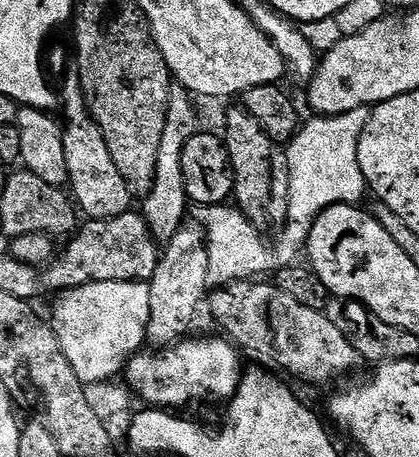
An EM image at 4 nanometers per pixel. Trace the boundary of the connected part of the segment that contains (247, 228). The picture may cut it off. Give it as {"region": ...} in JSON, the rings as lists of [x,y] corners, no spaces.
{"region":[[[360,106],[359,108],[355,108],[351,112],[343,112],[342,114],[331,114],[328,116],[313,116],[310,117],[310,122],[300,127],[297,133],[293,135],[292,138],[289,139],[287,143],[287,157],[289,160],[289,215],[287,216],[287,220],[285,221],[283,229],[276,235],[277,243],[272,246],[269,242],[264,242],[262,231],[256,230],[253,225],[247,220],[247,216],[241,213],[240,210],[237,209],[236,205],[233,204],[222,204],[220,206],[197,206],[195,212],[197,212],[197,219],[195,219],[196,225],[200,227],[203,231],[203,237],[205,240],[205,251],[207,252],[207,268],[209,269],[209,282],[212,283],[214,287],[225,286],[228,282],[239,282],[242,280],[253,280],[258,276],[269,276],[274,272],[283,269],[285,266],[292,266],[294,263],[298,261],[297,258],[302,257],[303,251],[306,249],[307,243],[309,241],[309,233],[311,232],[311,228],[313,227],[313,221],[318,218],[324,210],[327,208],[331,208],[332,206],[344,206],[346,204],[357,204],[362,200],[361,197],[364,194],[367,194],[367,187],[365,184],[365,177],[363,176],[363,172],[359,168],[359,148],[357,147],[357,142],[361,138],[361,133],[363,132],[363,128],[367,124],[367,120],[369,119],[371,110],[370,107]]]}

